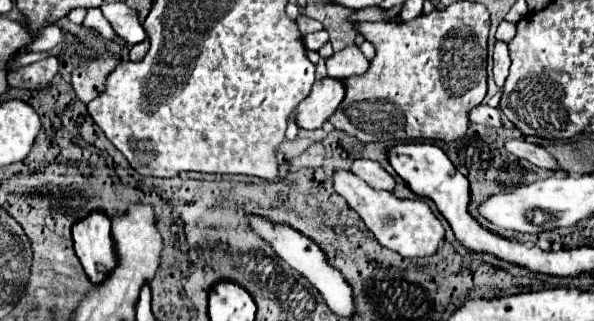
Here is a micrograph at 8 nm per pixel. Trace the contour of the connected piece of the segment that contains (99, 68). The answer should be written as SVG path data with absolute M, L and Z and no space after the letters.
M99 54L93 62L75 66L71 82L73 82L73 88L75 88L77 96L81 98L81 102L87 104L103 90L105 78L115 66L117 66L117 58L113 58L109 54Z

